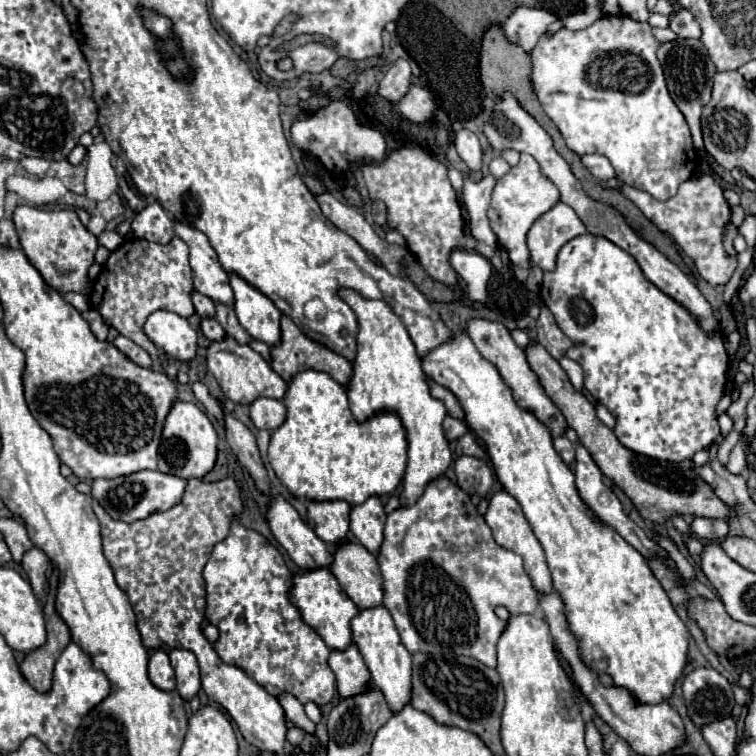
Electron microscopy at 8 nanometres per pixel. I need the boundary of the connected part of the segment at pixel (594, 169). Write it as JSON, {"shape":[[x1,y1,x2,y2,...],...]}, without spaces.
{"shape":[[587,154,587,156,581,156,581,162,583,162,585,168,591,170,591,174,593,174,595,178,599,178,601,182,607,182,609,178,615,176,615,170,613,170,611,162,609,162,605,156]]}

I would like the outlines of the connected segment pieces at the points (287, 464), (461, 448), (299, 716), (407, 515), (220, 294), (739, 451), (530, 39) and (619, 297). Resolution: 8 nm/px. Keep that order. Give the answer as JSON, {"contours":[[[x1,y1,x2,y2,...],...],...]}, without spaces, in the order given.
{"contours":[[[299,372,283,398,287,420,271,434,269,462,281,484,295,496,311,502,345,500,349,504,363,504,371,496,387,496,397,490,407,464,407,438,401,420,393,412,381,412,359,424,347,404,347,392,325,372]],[[467,432,463,438,457,440,457,448,455,448,457,456,475,456,475,458,487,458,487,454,477,446,475,436,471,432]],[[279,694,279,702,285,708,285,714,287,714,287,718,291,720,293,726,299,726,299,728,303,728,309,734,315,734,315,724,305,716,303,706,299,706,299,700,295,696]],[[437,478,427,486,415,506,393,510,385,522,385,540,377,562,385,582,385,608,393,616,401,642,411,654,433,652,433,648,441,646,495,668,497,640,507,626,505,620,495,616,495,608,501,606,501,600,523,600,523,584,531,584,531,580,523,570,523,560,493,540,491,528,457,484]],[[175,222,175,234,189,246,189,266,193,270,195,290,211,298,215,304,233,306,229,274,221,268,215,250,207,242,207,236,183,222]],[[741,438,741,440,735,444,735,448,733,448,733,452,731,452,731,458,729,458,729,462,727,462,727,468,729,468,733,474,741,474,741,470,745,468,745,450,747,450,747,440]],[[521,6,503,24,503,32,511,44,517,44,525,52,531,52,535,48,535,42,545,34,547,26,553,24,555,20,557,18,547,10]],[[583,234,583,236,577,236,573,240,569,240,557,254,557,268,551,270,551,272,543,272,543,286,549,288,547,292,547,298,545,298,545,304,549,306,549,310,553,312,555,316,555,322,557,326,563,330,563,334,567,338,571,338,573,342,581,342,579,346,573,346,567,350,567,358,575,360,581,368,583,368,583,374,585,374,585,388,587,392,597,400,601,402,617,420,617,426,615,426,615,436,619,438,619,442,637,452,637,454,643,454,643,456,651,456,651,458,657,458,657,460,669,460,669,462,683,462,683,460,689,460,695,452,699,450,705,450,709,448,713,442,717,442,719,434,717,434,717,420,715,420,715,406,717,402,721,400,723,396,723,390,725,390,725,382,727,382,727,368,729,368,729,356,725,352,725,346,723,346,723,340,721,338,709,338,703,334,703,330,693,324,693,318,689,316,689,312,679,306,673,298,669,298,667,294,663,294,657,286,653,286,641,272,639,264,635,262,635,258,631,254,627,254,625,250,621,250,619,246,615,246,613,242,609,242,607,238,603,236,593,236,593,234]]]}

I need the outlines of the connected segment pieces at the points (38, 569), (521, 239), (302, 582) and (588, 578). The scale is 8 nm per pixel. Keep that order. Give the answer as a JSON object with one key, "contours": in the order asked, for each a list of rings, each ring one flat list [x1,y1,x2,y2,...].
{"contours":[[[33,548,29,550,25,556,23,556,23,562,21,562,25,574,27,574,27,580,35,592,37,598,41,598,45,594,45,584,47,584,47,566,49,566,49,560,45,556,43,550,39,548]],[[521,154,519,164,511,166,511,170,497,178,497,184,493,188,493,200,491,200,491,208,489,208,489,220,491,220,491,228,497,234,499,244,509,252,509,260,521,268,529,268,529,248,527,248,527,232,531,228,531,224,545,214,547,210,551,210,557,202,559,202,559,190,557,186,539,170,539,164,535,162,535,158,531,158,531,154]],[[317,568,317,570,301,570,299,574,295,574,289,598,301,610,303,620,311,628,317,630,317,634,325,640,325,644,331,650,347,650,347,646,353,642,353,638,351,638,351,618,355,618,359,608,341,590,337,578,329,570]],[[459,334,453,340,441,344,431,354,427,354,421,364,423,372,429,378,449,388,457,396,465,410,469,428,487,444,487,452,499,482,521,504,525,518,529,520,547,554,553,590,563,600,567,628,577,638,579,656,583,658,585,666,589,666,589,670,599,676,609,674,615,686,629,690,631,696,641,704,667,702,675,690,675,682,681,678,687,666,689,632,673,610,663,586,653,576,647,560,613,528,591,518,585,502,577,492,573,472,553,448,553,438,547,426,541,424,531,412,515,404,515,398,507,384,501,380,497,368,479,354,467,334]]]}

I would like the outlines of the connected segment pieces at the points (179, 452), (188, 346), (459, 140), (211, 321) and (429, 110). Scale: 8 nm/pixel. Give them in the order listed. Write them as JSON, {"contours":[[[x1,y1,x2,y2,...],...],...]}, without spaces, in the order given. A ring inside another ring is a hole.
{"contours":[[[175,400,167,412,161,444,159,444,159,470,175,474,179,478,201,478,205,476,217,458,217,430,205,412,201,412,193,402]],[[167,310,153,312,147,318,147,322,145,322,145,334,157,348,161,348,169,358,173,358,177,362,191,362,195,358,195,352,197,352,197,332,189,326,187,318,181,318,175,312,167,312]],[[459,130,455,134,455,148,457,148,457,154,461,156,461,160,471,168,471,170,481,170,483,162,483,152,481,152,481,146,479,146,479,140,473,132,469,130]],[[203,318,201,320,201,330,211,342,221,342,225,338,225,330,221,328,221,324,215,318]],[[411,86,409,94,405,98,401,98,397,104,395,104,397,112,401,116,405,116,407,120,411,122,417,122,417,124,425,124,433,118,433,108,435,108,435,102,431,98,431,94,421,88,421,86]]]}

